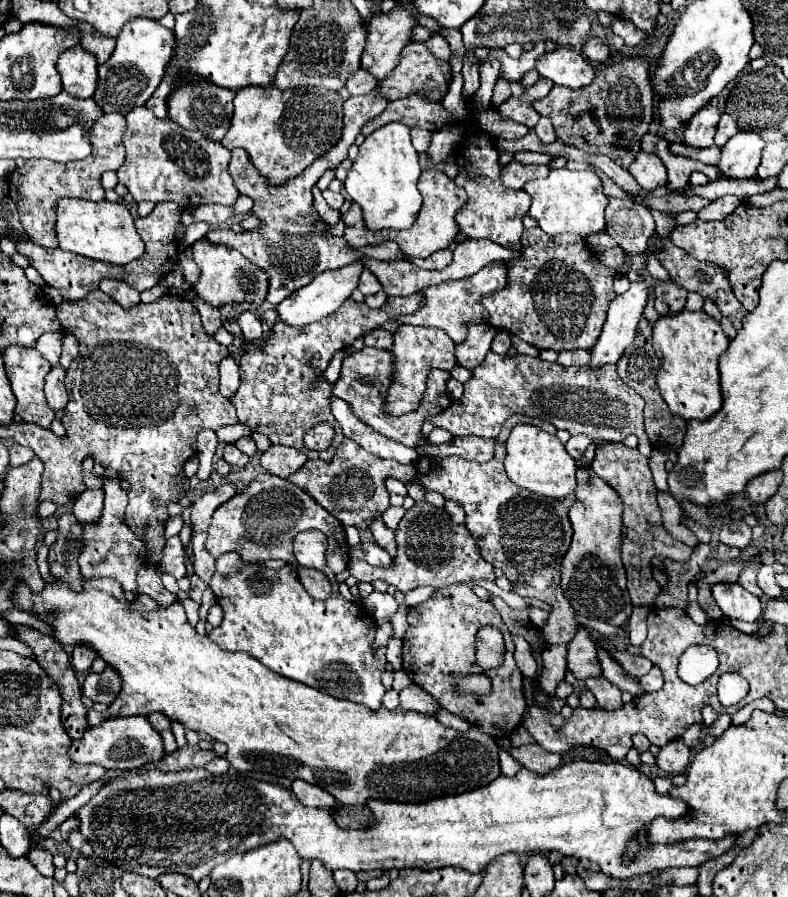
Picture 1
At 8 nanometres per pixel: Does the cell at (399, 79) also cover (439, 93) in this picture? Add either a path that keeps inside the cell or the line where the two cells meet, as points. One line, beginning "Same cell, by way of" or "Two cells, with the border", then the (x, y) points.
Same cell, by way of (419, 86)

